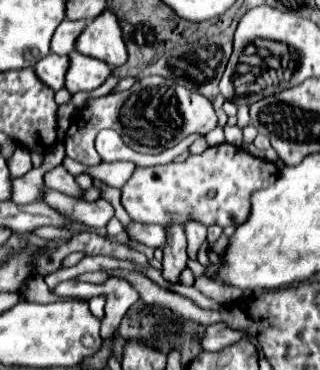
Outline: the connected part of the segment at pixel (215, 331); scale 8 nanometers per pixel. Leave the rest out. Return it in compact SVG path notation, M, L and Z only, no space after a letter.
M216 323L216 325L206 327L206 333L204 333L204 337L202 337L200 345L202 345L202 349L204 349L204 351L216 353L216 351L222 351L224 347L228 347L228 345L232 345L232 343L240 341L242 337L244 337L242 333L236 333L236 331L228 329L226 325Z

